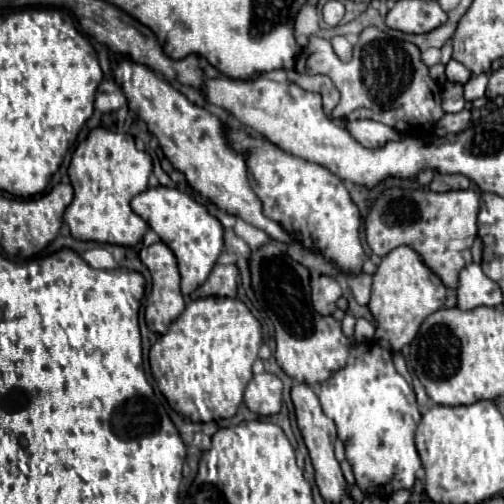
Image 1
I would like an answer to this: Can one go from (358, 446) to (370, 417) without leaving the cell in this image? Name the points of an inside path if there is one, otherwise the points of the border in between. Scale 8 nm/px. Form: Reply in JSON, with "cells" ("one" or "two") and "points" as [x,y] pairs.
{"cells":"one","points":[[369,432]]}

